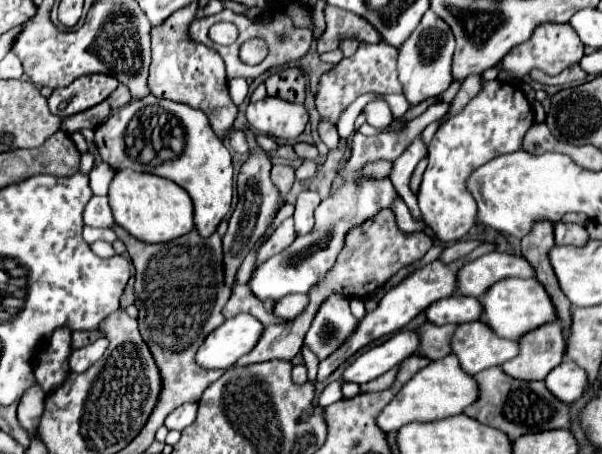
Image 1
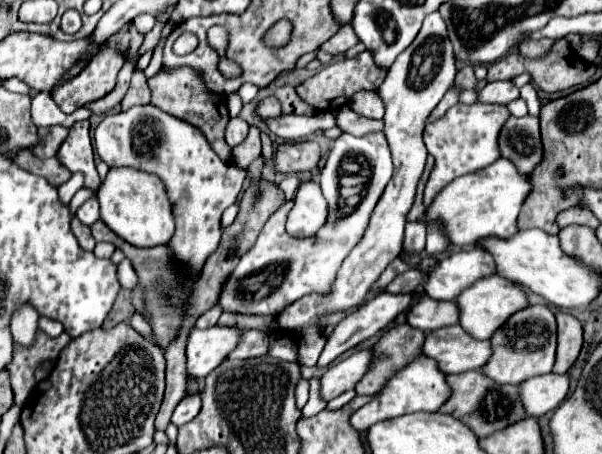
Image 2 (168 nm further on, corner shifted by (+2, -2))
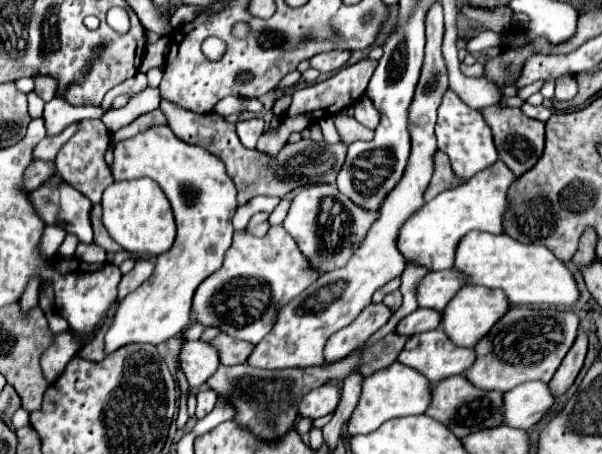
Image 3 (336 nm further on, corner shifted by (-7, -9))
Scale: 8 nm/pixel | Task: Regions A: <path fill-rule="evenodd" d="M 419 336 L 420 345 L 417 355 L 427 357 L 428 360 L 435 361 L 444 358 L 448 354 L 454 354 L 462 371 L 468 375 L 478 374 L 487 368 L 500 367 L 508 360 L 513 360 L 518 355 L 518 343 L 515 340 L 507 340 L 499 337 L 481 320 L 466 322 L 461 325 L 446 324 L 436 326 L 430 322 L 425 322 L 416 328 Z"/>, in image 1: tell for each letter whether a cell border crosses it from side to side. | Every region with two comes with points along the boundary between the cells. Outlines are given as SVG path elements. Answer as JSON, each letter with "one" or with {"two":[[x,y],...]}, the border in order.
{"A":{"two":[[457,325],[449,338],[451,353]]}}

